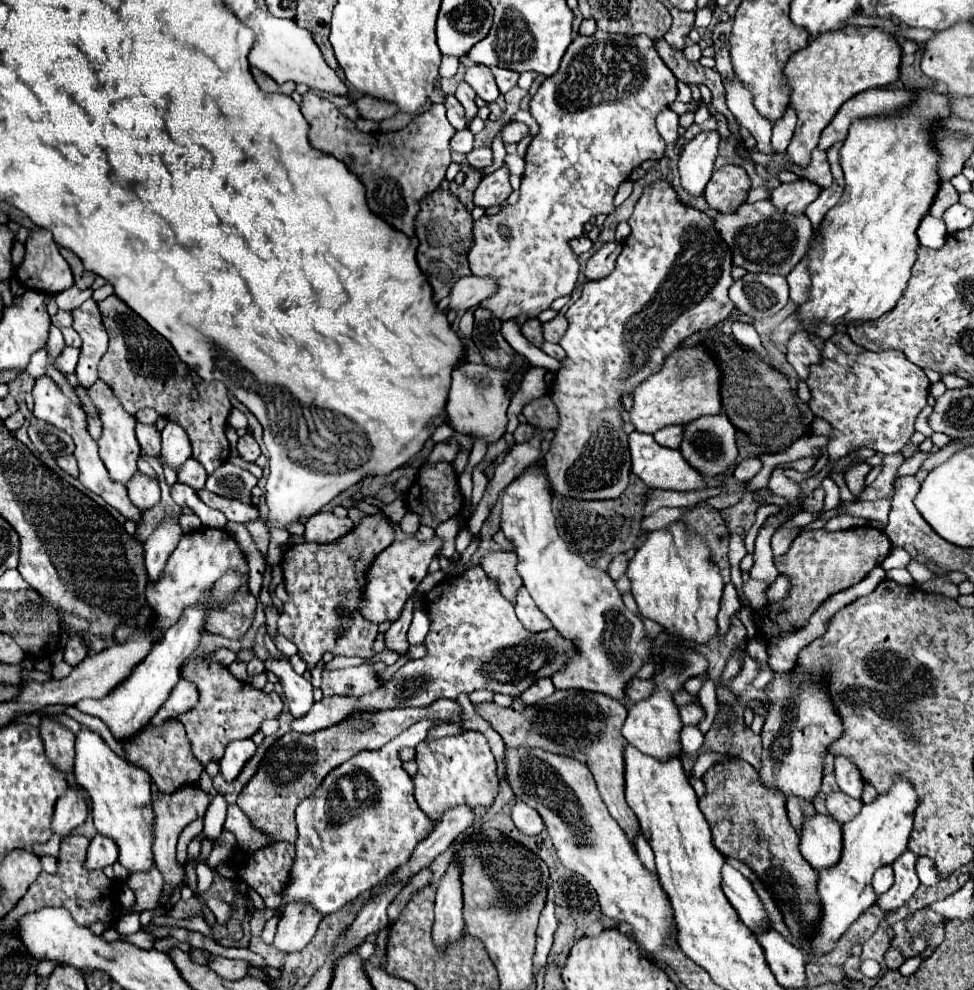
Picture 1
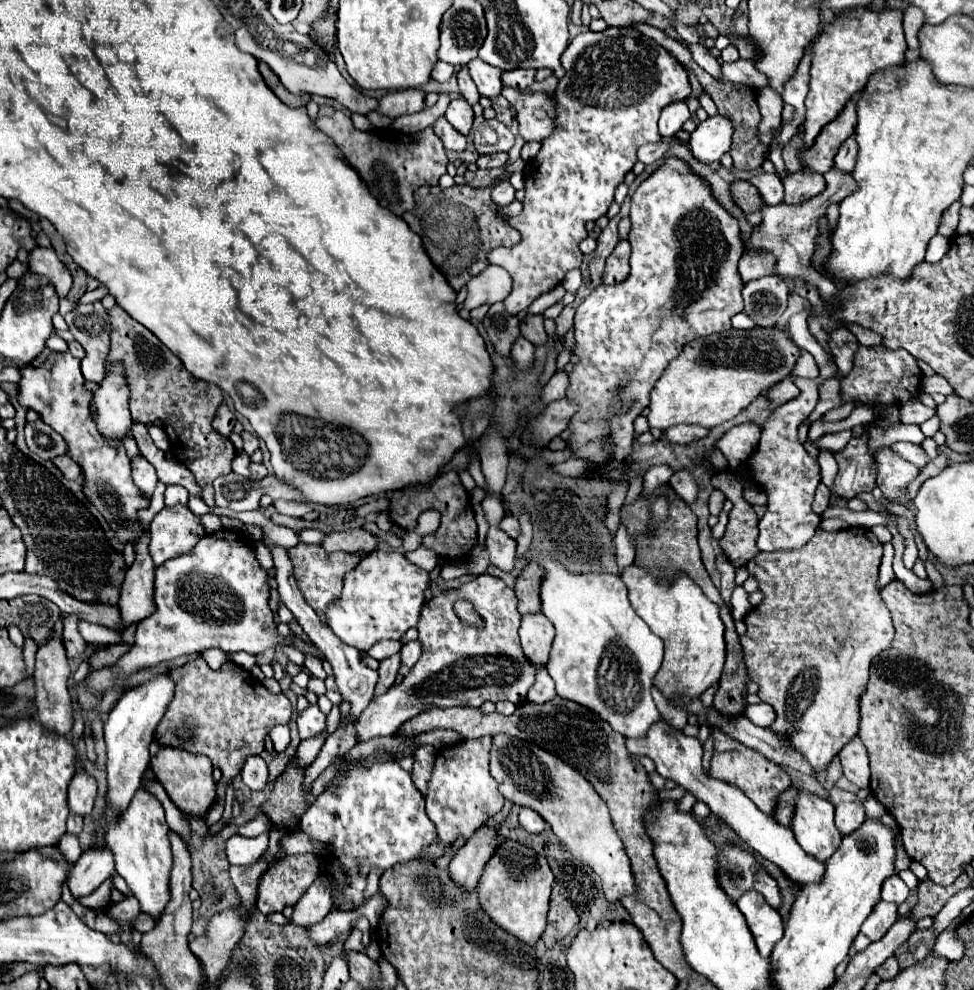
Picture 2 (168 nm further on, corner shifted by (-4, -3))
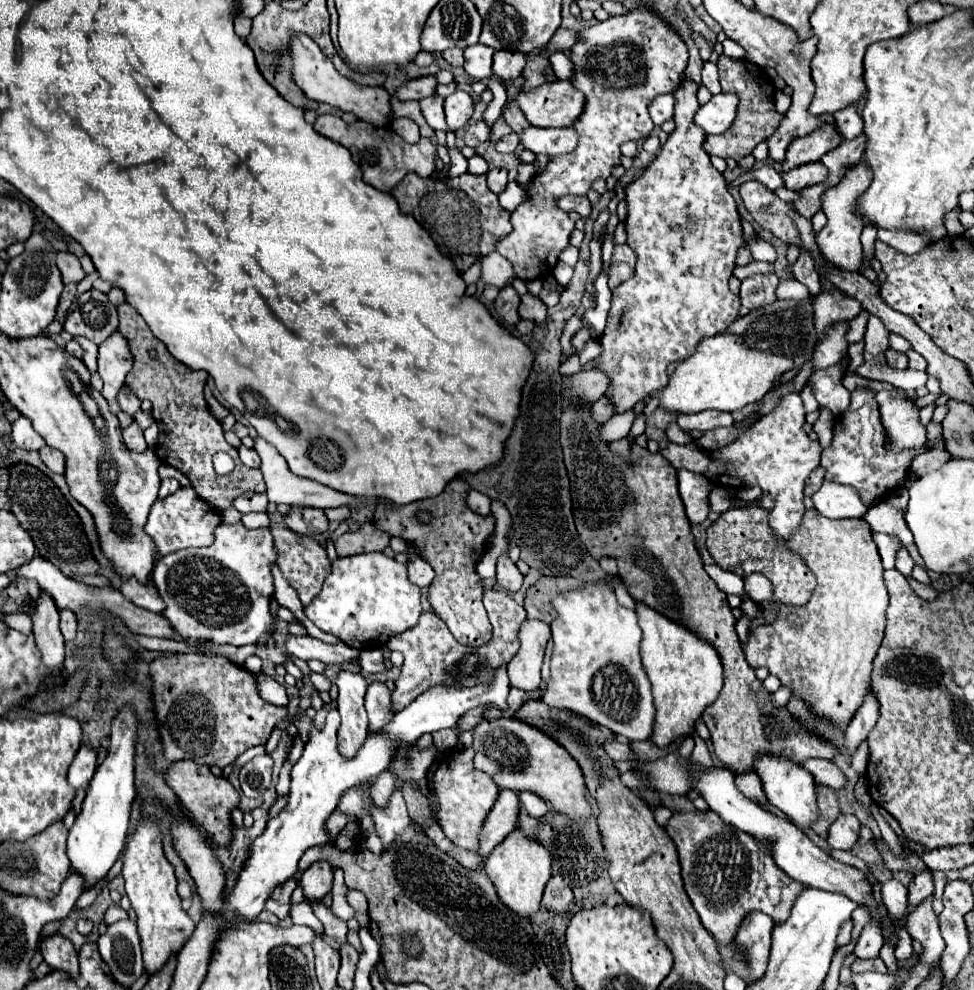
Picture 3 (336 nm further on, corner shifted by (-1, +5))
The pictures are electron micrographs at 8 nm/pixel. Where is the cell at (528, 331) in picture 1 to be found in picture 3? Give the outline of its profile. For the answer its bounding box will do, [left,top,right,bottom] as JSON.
[519,293,547,325]

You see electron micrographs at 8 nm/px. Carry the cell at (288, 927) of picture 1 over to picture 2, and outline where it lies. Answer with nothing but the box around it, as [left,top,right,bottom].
[292,875,332,927]

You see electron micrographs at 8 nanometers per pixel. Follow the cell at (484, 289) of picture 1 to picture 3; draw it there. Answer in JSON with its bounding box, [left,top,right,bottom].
[481,251,513,289]

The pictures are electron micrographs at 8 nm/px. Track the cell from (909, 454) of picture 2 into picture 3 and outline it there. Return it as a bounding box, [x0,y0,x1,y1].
[911,449,951,475]

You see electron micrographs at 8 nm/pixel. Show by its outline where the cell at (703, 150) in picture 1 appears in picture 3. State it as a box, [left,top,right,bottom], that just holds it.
[695,93,739,135]

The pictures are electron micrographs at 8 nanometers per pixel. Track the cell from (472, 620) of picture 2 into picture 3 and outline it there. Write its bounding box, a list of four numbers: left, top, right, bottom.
[373,477,495,647]

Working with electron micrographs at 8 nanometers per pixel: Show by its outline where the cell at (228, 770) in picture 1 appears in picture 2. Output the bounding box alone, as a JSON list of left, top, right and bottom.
[242,755,268,791]

